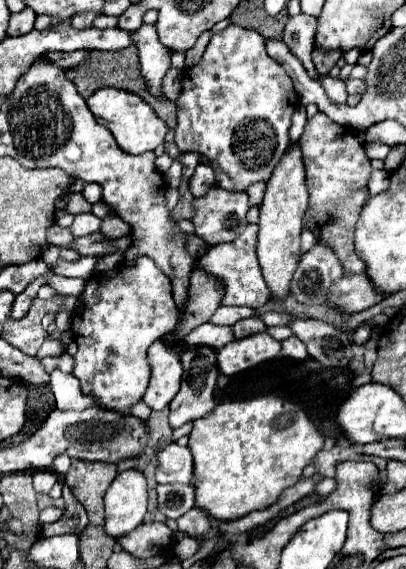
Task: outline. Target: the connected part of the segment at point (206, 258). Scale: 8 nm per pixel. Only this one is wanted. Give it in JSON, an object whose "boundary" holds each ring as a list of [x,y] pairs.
{"boundary":[[[248,224],[246,230],[232,242],[208,246],[204,256],[194,262],[194,268],[206,270],[210,276],[214,276],[224,286],[224,298],[222,306],[248,306],[248,308],[260,308],[270,300],[268,286],[262,278],[260,264],[256,258],[256,234],[258,226]]]}

